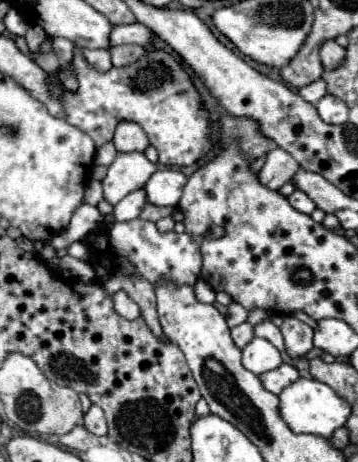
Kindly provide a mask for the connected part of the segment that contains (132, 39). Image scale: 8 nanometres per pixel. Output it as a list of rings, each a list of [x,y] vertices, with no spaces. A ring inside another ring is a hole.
[[[139,22],[133,24],[117,24],[111,30],[109,36],[109,44],[117,46],[117,44],[141,44],[141,46],[149,46],[151,42],[151,30]]]

